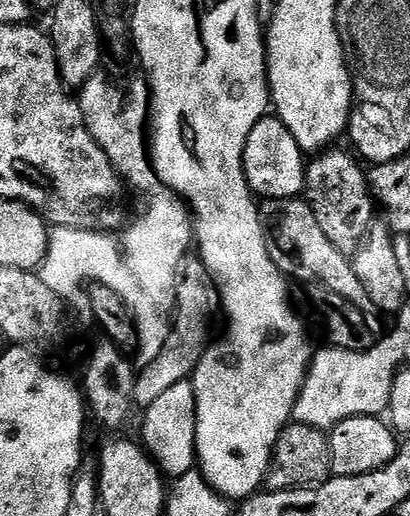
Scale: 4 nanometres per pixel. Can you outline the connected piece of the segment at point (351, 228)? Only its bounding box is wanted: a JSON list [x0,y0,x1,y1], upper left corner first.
[304,147,376,254]

